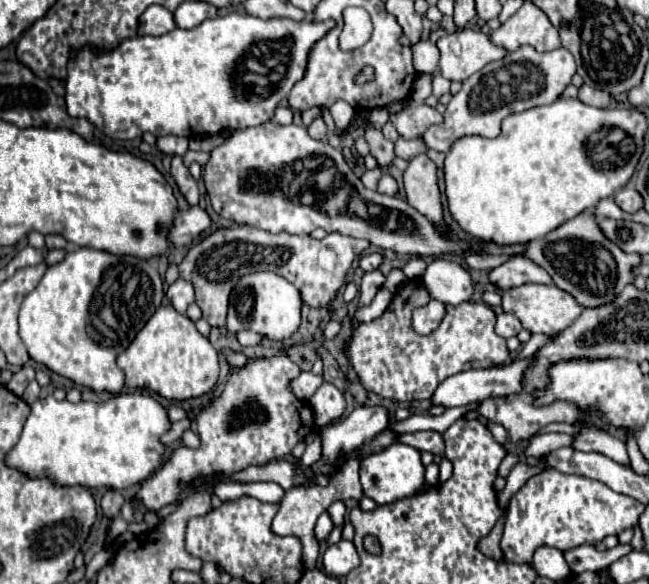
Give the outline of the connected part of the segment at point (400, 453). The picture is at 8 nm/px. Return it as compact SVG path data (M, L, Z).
M394 442L382 452L370 454L360 462L360 482L364 496L372 498L376 504L392 504L394 500L412 496L424 486L424 464L420 462L420 452L412 446Z

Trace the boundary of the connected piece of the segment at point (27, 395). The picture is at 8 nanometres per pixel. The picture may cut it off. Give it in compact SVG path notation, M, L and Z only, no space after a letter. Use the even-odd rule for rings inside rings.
M34 379L28 383L28 386L26 387L26 390L23 394L23 399L27 404L30 405L39 398L40 392L41 387L38 382Z

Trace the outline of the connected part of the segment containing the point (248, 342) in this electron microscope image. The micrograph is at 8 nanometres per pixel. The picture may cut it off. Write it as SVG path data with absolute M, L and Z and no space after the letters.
M242 330L238 332L238 340L242 346L258 346L262 342L262 334L252 332L252 330Z

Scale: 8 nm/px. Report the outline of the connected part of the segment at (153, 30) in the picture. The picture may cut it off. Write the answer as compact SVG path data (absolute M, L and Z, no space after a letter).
M150 6L142 16L140 16L140 24L138 24L138 34L146 36L162 36L170 30L176 28L174 22L174 14L170 10L166 10L164 6Z

